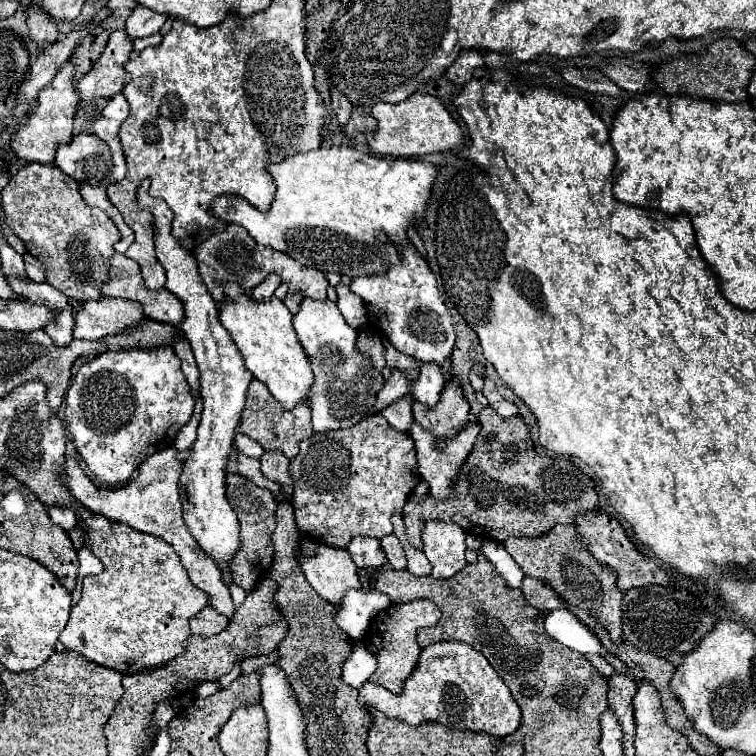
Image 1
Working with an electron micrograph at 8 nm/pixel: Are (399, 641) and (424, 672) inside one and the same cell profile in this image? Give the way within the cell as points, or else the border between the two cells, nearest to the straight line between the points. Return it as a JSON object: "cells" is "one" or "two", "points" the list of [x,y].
{"cells":"two","points":[[369,680],[375,685],[382,685],[395,695],[401,695],[407,677],[411,676],[411,673],[413,673],[417,666],[422,649]]}

